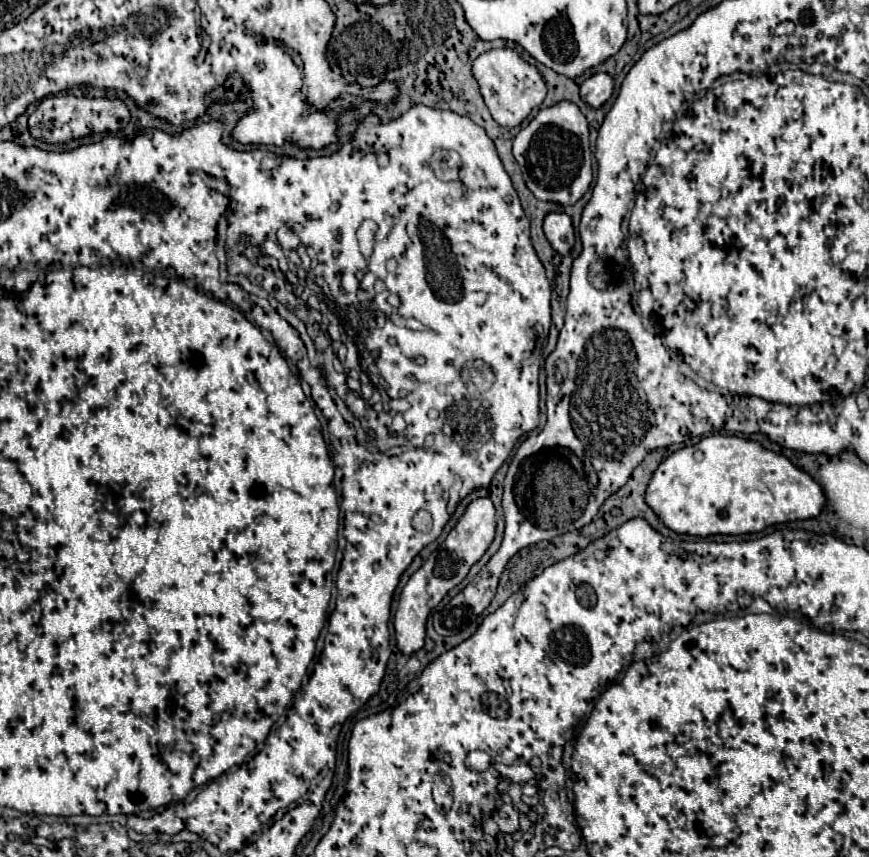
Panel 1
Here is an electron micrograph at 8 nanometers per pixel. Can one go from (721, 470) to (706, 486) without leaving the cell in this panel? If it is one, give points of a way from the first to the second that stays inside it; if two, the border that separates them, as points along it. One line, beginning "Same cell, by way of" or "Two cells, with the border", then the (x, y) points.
Same cell, by way of (710, 476)

